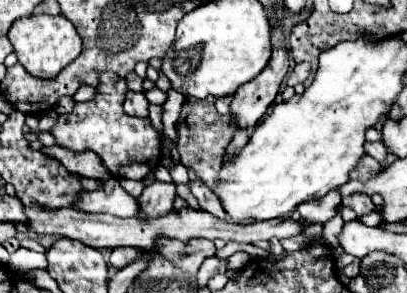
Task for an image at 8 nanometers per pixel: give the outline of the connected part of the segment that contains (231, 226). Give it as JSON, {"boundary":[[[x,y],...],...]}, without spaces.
{"boundary":[[[26,207],[26,215],[30,215],[30,229],[38,235],[58,235],[68,239],[78,239],[90,247],[120,247],[130,245],[138,249],[152,251],[158,243],[158,239],[178,239],[186,243],[186,239],[224,239],[228,241],[242,241],[242,243],[254,243],[258,239],[284,239],[302,233],[302,223],[292,221],[290,217],[284,219],[268,219],[268,221],[252,221],[252,223],[236,223],[236,221],[224,221],[214,217],[208,211],[182,207],[172,209],[168,215],[162,215],[158,219],[140,219],[140,217],[114,217],[108,213],[86,213],[78,209],[70,211],[38,211],[38,207]]]}

